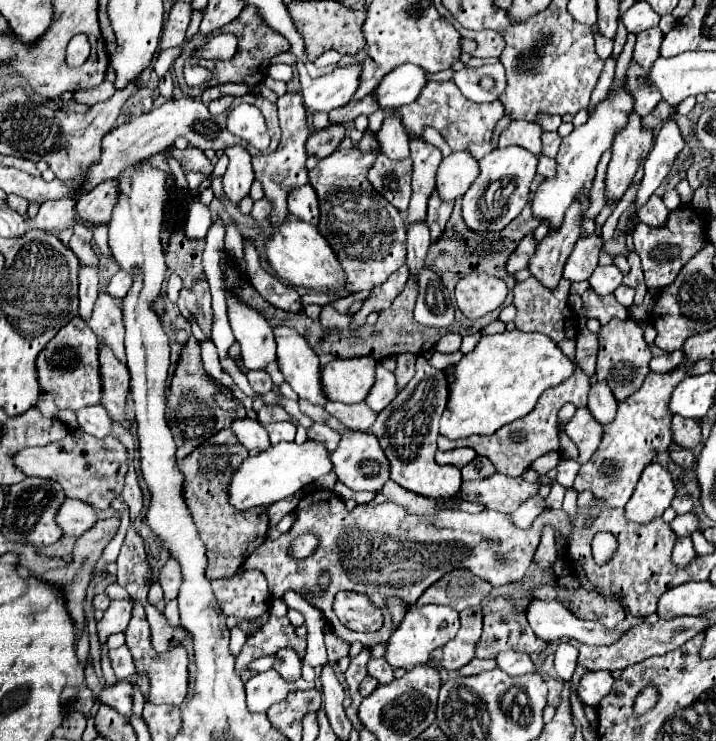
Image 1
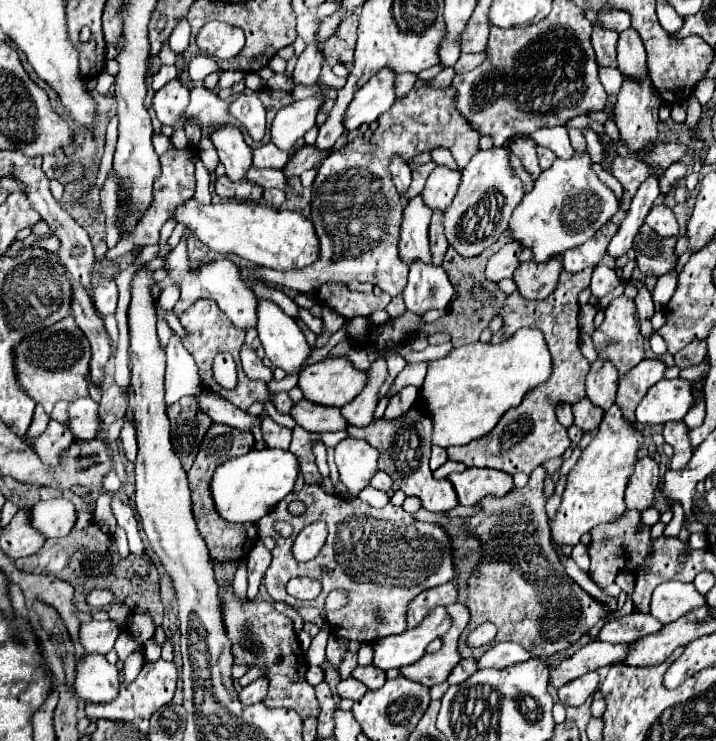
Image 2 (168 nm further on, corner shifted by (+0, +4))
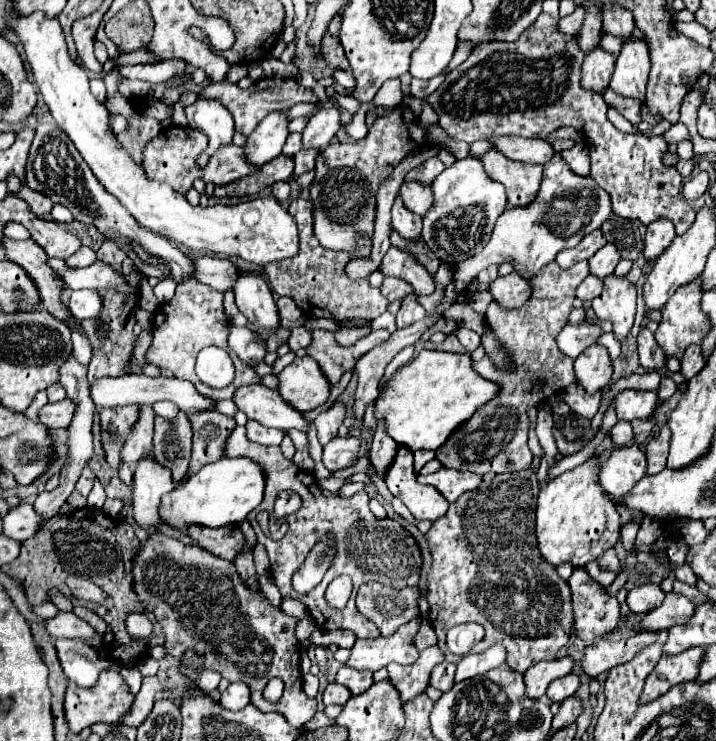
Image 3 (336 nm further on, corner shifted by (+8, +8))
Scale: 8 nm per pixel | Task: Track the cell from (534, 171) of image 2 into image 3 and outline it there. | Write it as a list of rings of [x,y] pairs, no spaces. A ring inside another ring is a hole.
[[[495,149],[481,156],[481,161],[487,175],[505,185],[511,205],[527,205],[537,195],[543,171],[541,165],[511,161]]]

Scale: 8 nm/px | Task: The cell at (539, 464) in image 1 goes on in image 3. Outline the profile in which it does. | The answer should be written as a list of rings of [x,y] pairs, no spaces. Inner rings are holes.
[[[523,469],[517,473],[497,475],[491,483],[467,491],[455,503],[449,505],[449,511],[433,521],[427,531],[429,549],[433,555],[433,569],[429,573],[429,607],[431,623],[439,639],[439,647],[445,653],[445,659],[453,663],[455,655],[447,649],[445,635],[451,627],[475,621],[485,627],[483,641],[471,651],[479,653],[489,645],[503,643],[507,647],[507,665],[515,671],[525,673],[531,665],[539,661],[555,659],[555,653],[567,645],[569,631],[575,625],[571,589],[567,581],[557,575],[557,569],[543,559],[537,547],[535,535],[535,507],[537,507],[539,483],[533,469]]]

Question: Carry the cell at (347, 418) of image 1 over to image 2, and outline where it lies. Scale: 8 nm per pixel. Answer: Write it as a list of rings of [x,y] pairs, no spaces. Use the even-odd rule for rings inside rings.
[[[307,399],[293,403],[289,415],[305,431],[313,431],[313,433],[341,431],[345,427],[345,419],[337,407],[321,407],[321,405],[307,401]]]

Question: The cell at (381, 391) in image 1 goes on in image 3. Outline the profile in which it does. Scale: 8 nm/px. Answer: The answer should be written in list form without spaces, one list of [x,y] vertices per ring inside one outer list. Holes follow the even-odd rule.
[[[337,399],[335,403],[331,403],[329,409],[319,413],[319,417],[315,419],[315,427],[321,446],[324,447],[333,437],[337,437],[337,429],[345,421],[345,415],[347,415],[347,407],[341,399]]]

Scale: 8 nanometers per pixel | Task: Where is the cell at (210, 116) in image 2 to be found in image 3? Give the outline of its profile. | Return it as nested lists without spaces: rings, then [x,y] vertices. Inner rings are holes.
[[[265,77],[265,79],[259,79],[255,81],[249,89],[241,89],[237,85],[231,85],[227,81],[219,81],[219,83],[211,83],[207,87],[201,89],[199,97],[205,97],[205,99],[217,99],[219,103],[223,103],[229,113],[233,115],[235,130],[239,133],[243,133],[245,137],[253,133],[253,129],[257,127],[259,123],[269,111],[273,109],[289,109],[297,103],[315,103],[315,93],[311,89],[305,89],[301,87],[295,79],[275,79],[275,77]]]

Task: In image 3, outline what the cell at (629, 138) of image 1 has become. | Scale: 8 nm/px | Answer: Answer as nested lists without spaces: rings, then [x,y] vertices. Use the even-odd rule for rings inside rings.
[[[635,39],[621,47],[615,63],[613,79],[609,87],[621,97],[635,97],[645,103],[647,75],[649,75],[649,55],[643,39]]]

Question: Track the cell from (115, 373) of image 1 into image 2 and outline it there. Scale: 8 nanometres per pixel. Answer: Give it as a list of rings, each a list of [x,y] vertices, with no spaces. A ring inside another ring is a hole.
[[[71,281],[71,311],[75,315],[75,323],[79,329],[85,333],[85,337],[91,343],[91,377],[99,383],[103,377],[103,367],[107,359],[111,357],[111,345],[109,345],[109,335],[105,331],[103,319],[97,315],[89,291],[81,287],[81,283]]]

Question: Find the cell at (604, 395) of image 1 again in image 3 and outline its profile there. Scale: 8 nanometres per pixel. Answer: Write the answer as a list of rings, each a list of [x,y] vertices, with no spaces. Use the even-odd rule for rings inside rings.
[[[591,345],[575,359],[575,375],[577,383],[583,385],[583,389],[589,395],[599,393],[603,387],[611,381],[611,361],[609,353],[601,345]]]

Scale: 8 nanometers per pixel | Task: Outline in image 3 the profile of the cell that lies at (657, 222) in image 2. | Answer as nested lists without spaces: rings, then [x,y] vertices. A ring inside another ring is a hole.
[[[657,219],[647,225],[645,233],[645,259],[657,259],[657,255],[663,253],[663,249],[671,243],[675,237],[675,227],[667,219]]]

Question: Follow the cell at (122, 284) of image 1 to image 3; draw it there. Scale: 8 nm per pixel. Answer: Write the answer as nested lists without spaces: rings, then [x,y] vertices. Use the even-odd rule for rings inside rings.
[[[81,289],[71,293],[67,306],[75,319],[85,321],[99,315],[99,311],[103,309],[103,297],[99,295],[97,289]]]

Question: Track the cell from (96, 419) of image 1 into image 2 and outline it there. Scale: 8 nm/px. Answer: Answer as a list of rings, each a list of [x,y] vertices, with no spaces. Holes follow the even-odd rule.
[[[77,399],[73,403],[69,403],[69,421],[67,427],[69,431],[75,435],[75,439],[81,441],[89,441],[97,437],[97,429],[99,429],[99,405],[89,399]]]

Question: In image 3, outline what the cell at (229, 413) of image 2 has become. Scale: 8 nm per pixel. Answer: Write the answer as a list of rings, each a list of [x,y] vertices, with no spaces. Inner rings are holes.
[[[143,373],[135,375],[121,375],[121,377],[103,377],[91,385],[91,397],[99,407],[117,407],[117,405],[153,405],[157,401],[171,401],[185,413],[201,413],[201,411],[215,411],[217,401],[201,395],[191,381],[181,379],[161,379],[161,377],[147,377]]]

